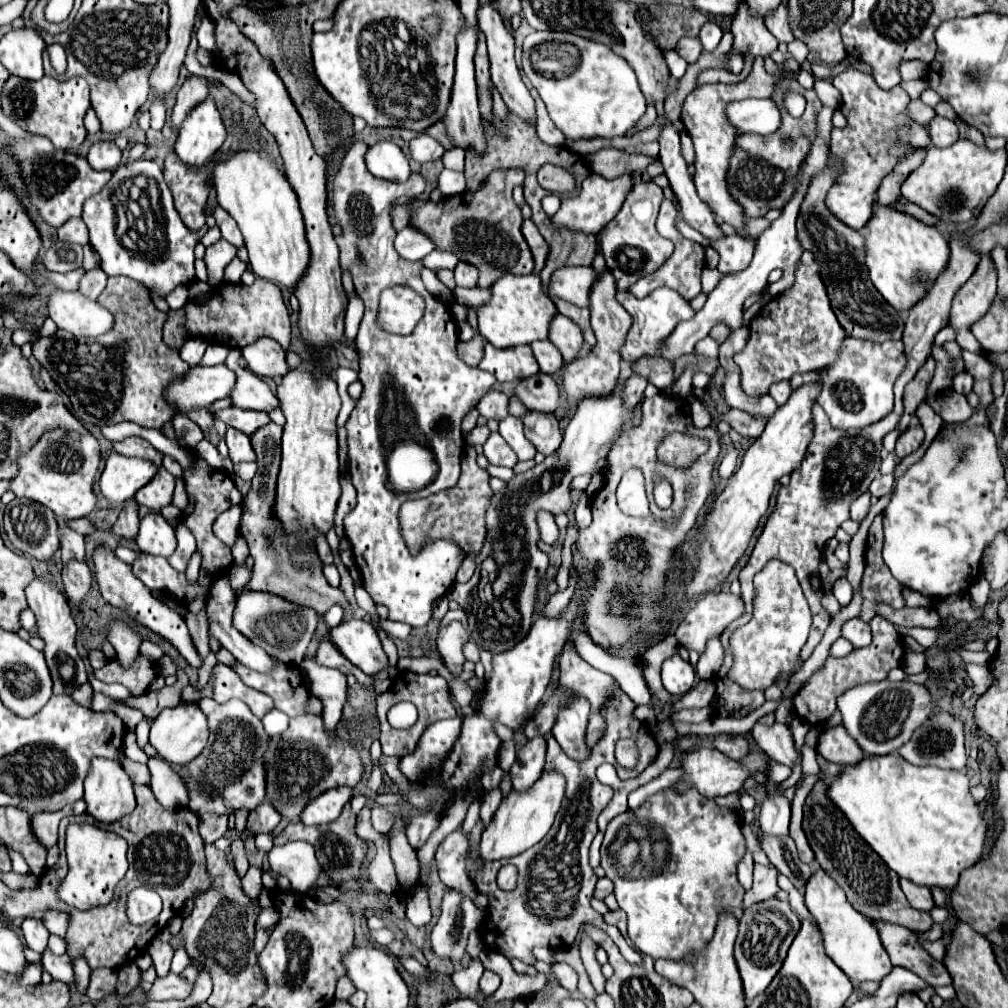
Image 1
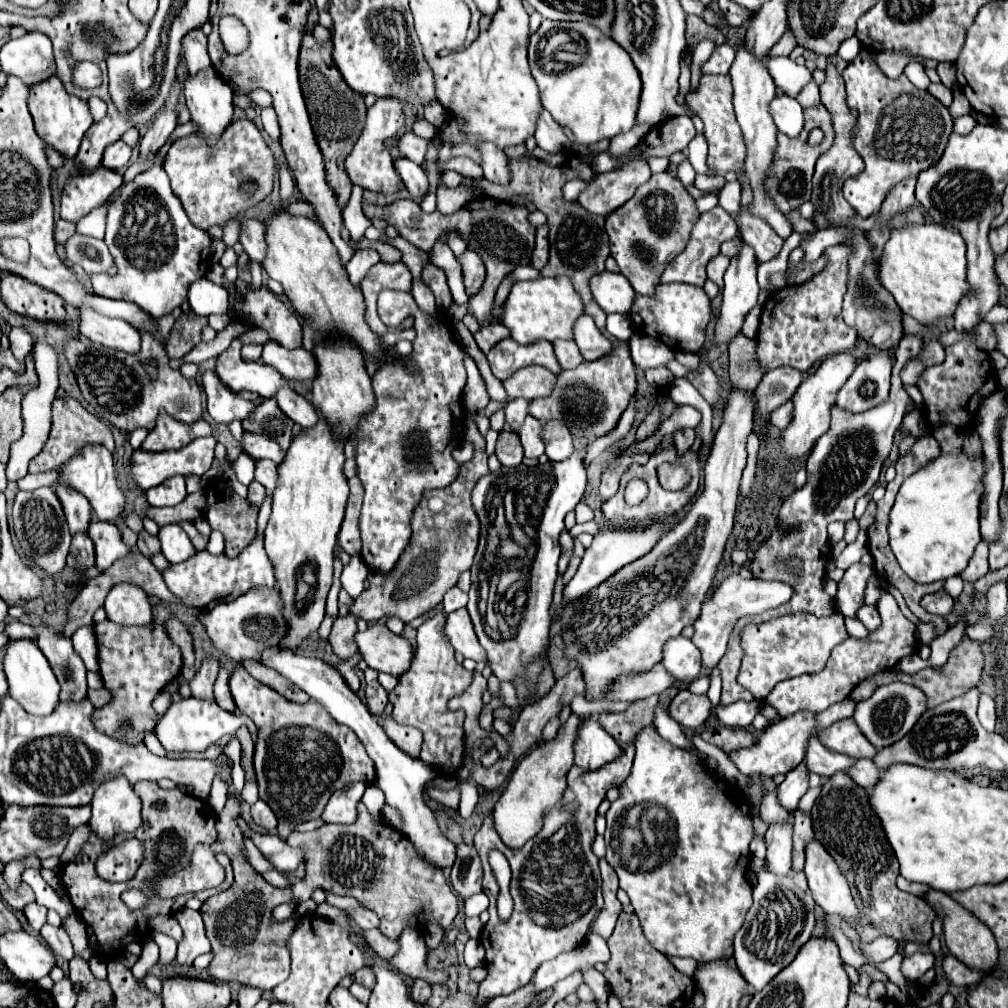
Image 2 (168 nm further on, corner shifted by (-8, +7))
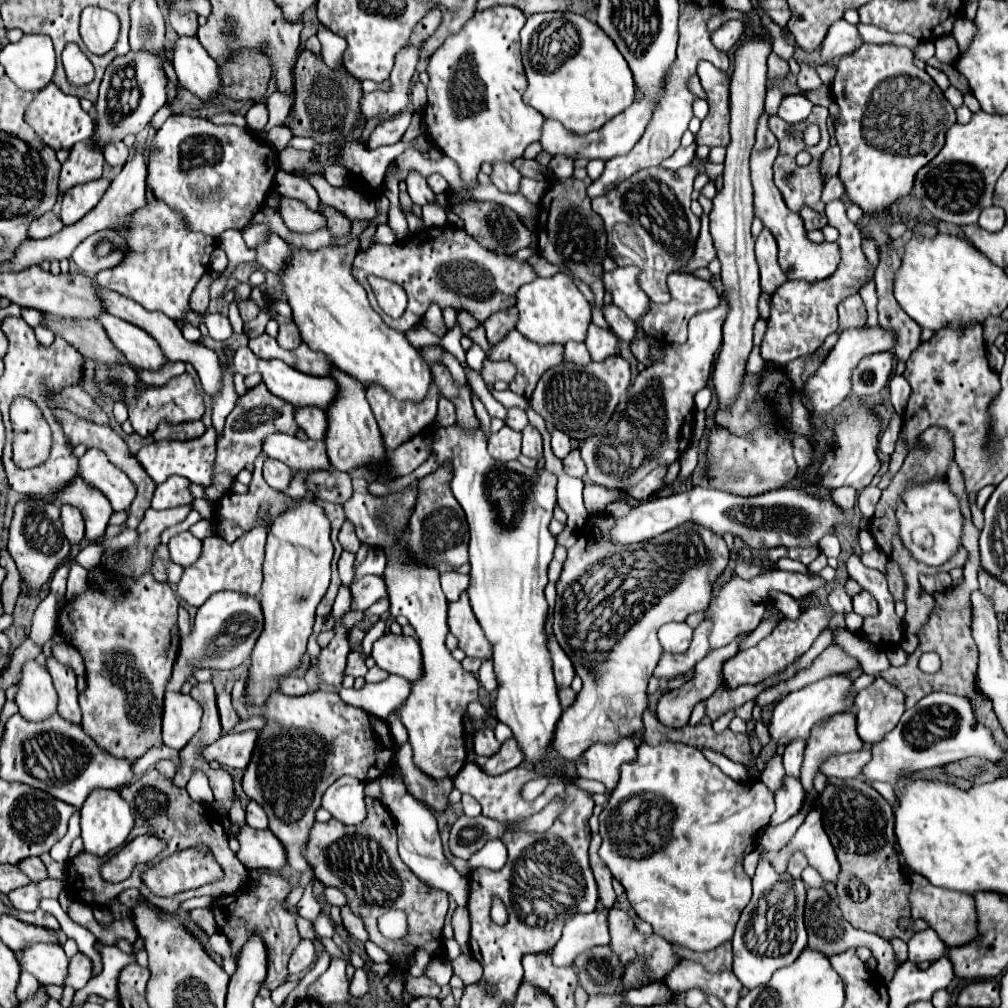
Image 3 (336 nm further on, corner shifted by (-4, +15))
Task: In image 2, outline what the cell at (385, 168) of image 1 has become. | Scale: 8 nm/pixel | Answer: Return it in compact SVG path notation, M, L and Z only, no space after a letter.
M404 158L394 160L394 168L402 176L402 182L404 182L406 190L410 192L410 196L416 202L420 202L428 192L428 178L426 178L424 170L418 164L414 164L410 160L404 160Z

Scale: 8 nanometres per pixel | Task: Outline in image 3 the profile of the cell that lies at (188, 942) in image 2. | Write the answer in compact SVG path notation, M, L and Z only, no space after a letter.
M198 908L198 910L190 910L188 918L192 924L196 924L202 932L206 932L208 936L212 936L216 932L216 922L212 920L212 910L210 908Z

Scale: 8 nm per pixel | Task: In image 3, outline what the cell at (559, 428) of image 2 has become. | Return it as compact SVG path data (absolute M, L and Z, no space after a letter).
M548 428L550 432L550 444L552 444L552 452L556 458L566 458L566 454L570 452L570 438L566 432L560 432L558 428Z

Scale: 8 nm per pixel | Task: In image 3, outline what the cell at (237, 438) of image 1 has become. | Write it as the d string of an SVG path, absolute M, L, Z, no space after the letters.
M270 434L262 452L270 458L284 462L292 470L328 470L330 460L326 456L326 448L322 440L300 440L288 434Z

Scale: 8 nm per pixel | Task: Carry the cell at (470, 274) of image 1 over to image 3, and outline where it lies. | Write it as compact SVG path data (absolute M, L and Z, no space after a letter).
M424 228L412 234L408 240L392 246L372 244L368 250L360 250L356 254L352 274L366 290L370 274L392 280L406 290L408 310L400 320L388 318L370 298L370 304L382 316L382 320L398 332L406 332L416 326L432 302L438 302L440 308L454 306L456 310L470 310L472 316L484 322L490 314L514 306L516 288L536 278L534 270L526 262L518 262L512 256L496 256L494 252L488 252L476 244L476 240L472 240L472 236L468 236L464 230L456 228Z

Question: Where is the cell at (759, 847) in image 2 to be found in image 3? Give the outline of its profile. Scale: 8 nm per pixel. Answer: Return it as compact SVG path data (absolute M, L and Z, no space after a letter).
M755 849L744 857L743 869L750 878L752 878L755 874L755 870L759 861L759 855L760 853L758 849Z

